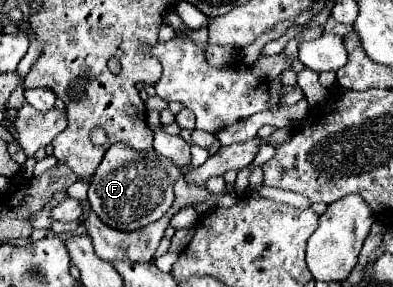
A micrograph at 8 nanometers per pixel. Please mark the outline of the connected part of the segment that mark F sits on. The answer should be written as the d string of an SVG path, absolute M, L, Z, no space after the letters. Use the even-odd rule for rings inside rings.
M114 143L90 181L88 201L92 211L110 227L120 231L136 231L150 223L156 223L174 201L174 183L182 175L182 169L170 159L156 155L154 149L140 153L126 143Z

